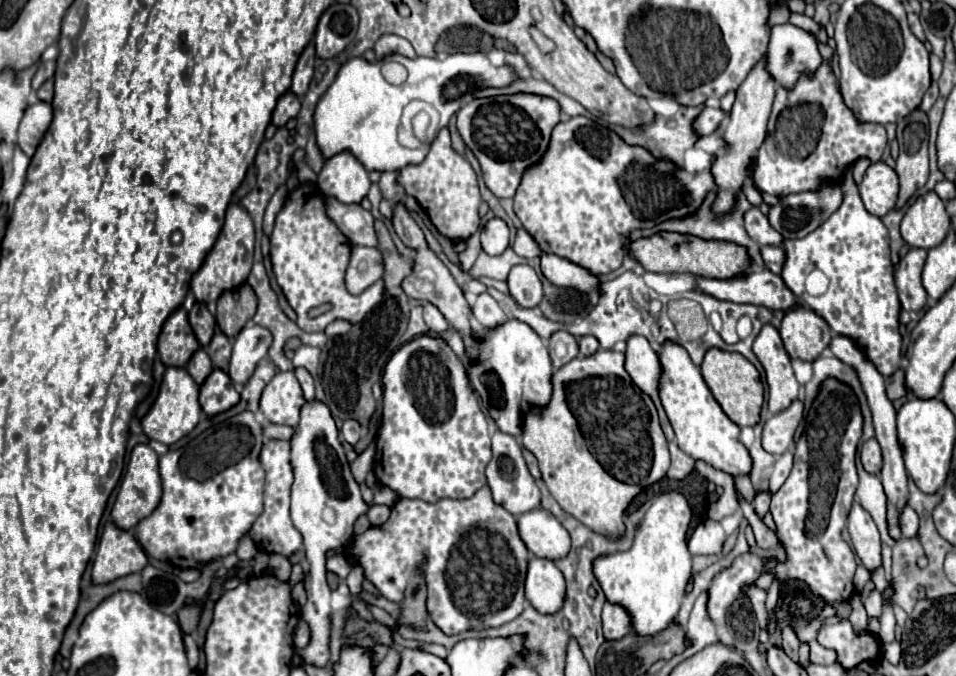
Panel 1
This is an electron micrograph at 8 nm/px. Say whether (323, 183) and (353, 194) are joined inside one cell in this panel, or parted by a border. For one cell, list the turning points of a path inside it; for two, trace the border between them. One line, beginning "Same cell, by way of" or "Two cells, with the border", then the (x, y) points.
Same cell, by way of (333, 191)

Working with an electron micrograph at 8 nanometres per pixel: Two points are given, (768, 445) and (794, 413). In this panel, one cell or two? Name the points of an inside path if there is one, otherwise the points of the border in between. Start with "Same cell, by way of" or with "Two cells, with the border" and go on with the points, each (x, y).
Same cell, by way of (781, 428)

